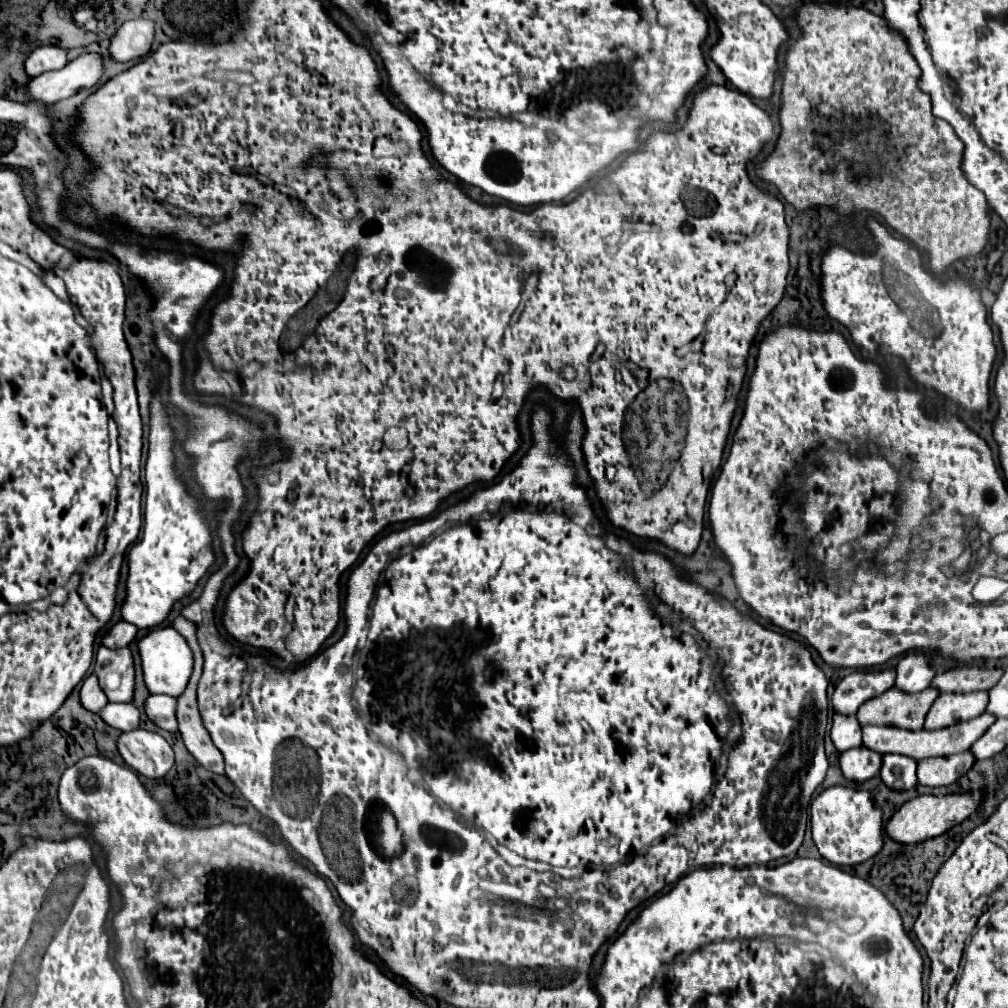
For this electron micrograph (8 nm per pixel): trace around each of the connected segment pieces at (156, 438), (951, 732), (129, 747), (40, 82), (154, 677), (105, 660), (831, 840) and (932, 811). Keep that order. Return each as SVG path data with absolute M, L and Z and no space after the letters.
M160 398L150 402L150 450L146 462L146 512L142 540L128 552L126 598L120 608L122 620L138 628L154 628L166 620L172 604L190 594L214 562L212 538L198 510L198 500L188 496L186 486L174 472L172 430Z
M982 714L978 718L972 718L968 722L960 722L942 730L918 730L918 732L908 732L902 728L894 728L894 726L864 726L862 728L862 742L868 750L874 750L878 754L902 754L902 756L910 756L916 762L924 760L924 758L946 758L958 752L968 750L992 724L994 724L996 716L992 714Z
M140 728L124 732L118 738L118 752L132 770L146 778L162 778L174 766L174 752L158 732Z
M84 54L66 64L62 70L44 72L26 84L30 100L52 106L64 98L92 88L102 76L102 58L98 54Z
M154 628L144 638L138 640L138 652L142 660L142 672L144 672L144 684L150 694L168 694L168 696L180 696L184 692L188 678L192 674L192 650L184 642L184 638L172 628Z
M100 646L96 652L94 674L110 702L132 702L134 696L134 662L128 648L110 650Z
M832 786L816 796L810 806L812 840L828 862L836 866L852 866L876 856L882 848L882 812L874 806L870 792Z
M978 792L974 794L948 794L948 796L932 796L932 794L924 794L924 796L916 796L912 800L908 800L900 810L894 812L894 816L888 820L886 824L886 834L900 844L918 844L930 838L936 838L944 832L948 832L952 826L964 822L980 804L982 796Z

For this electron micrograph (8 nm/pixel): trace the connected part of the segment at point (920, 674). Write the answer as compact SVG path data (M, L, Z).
M910 654L898 662L894 686L904 694L914 694L926 690L934 676L936 670L930 666L924 654Z

